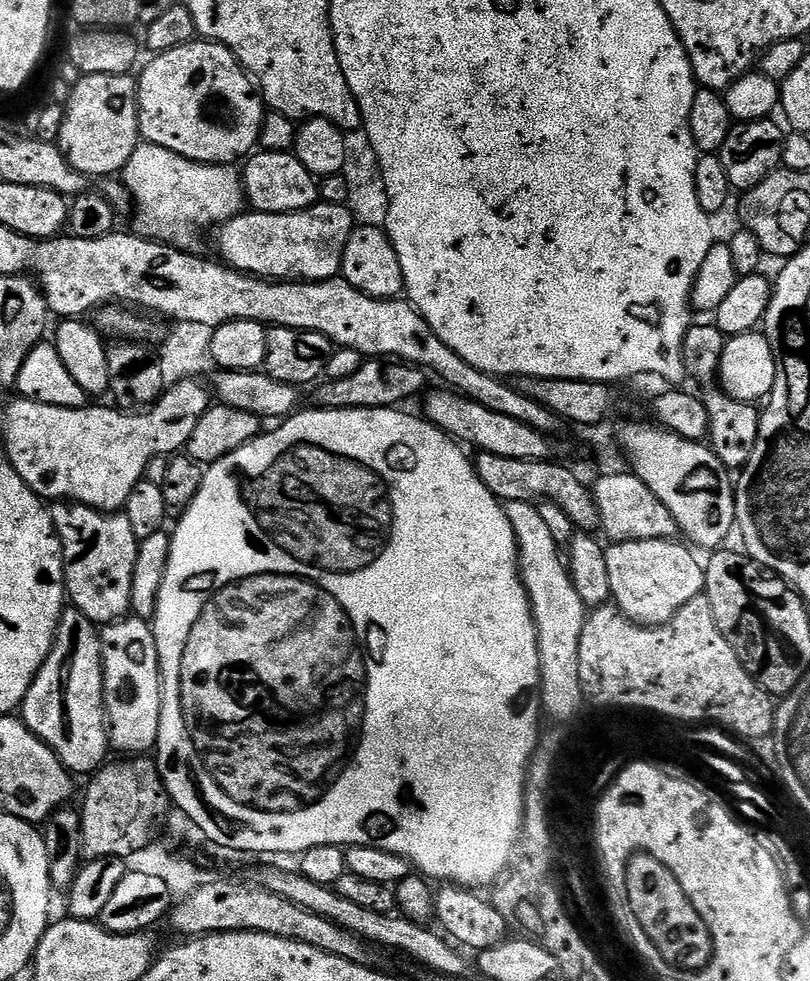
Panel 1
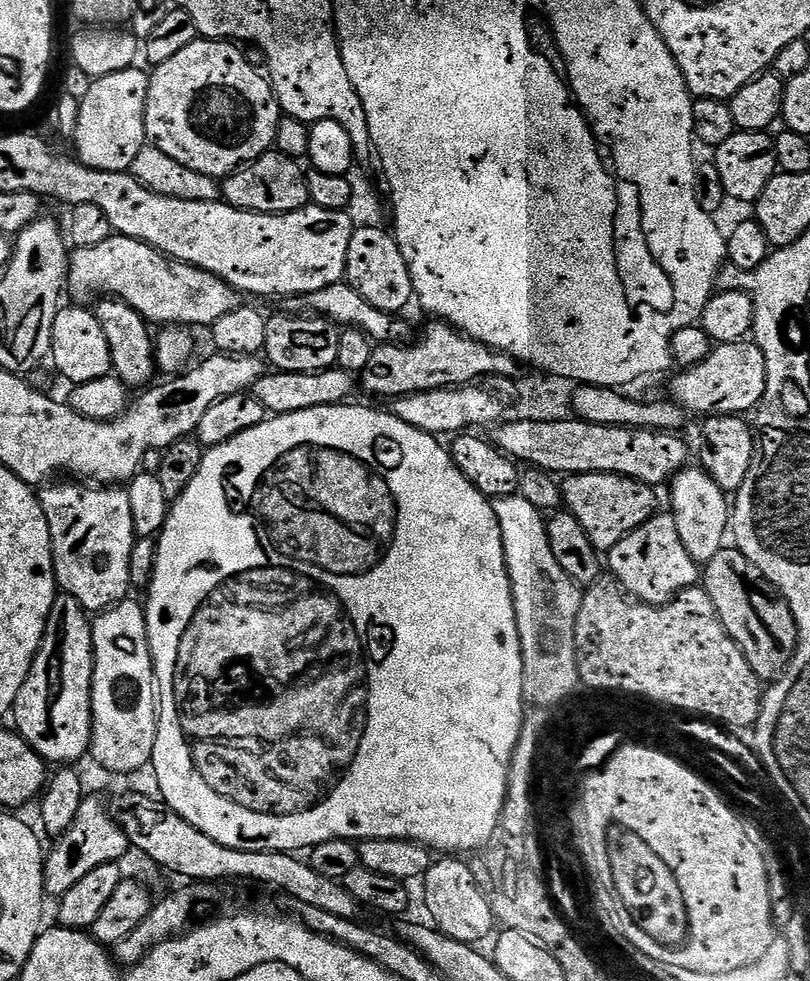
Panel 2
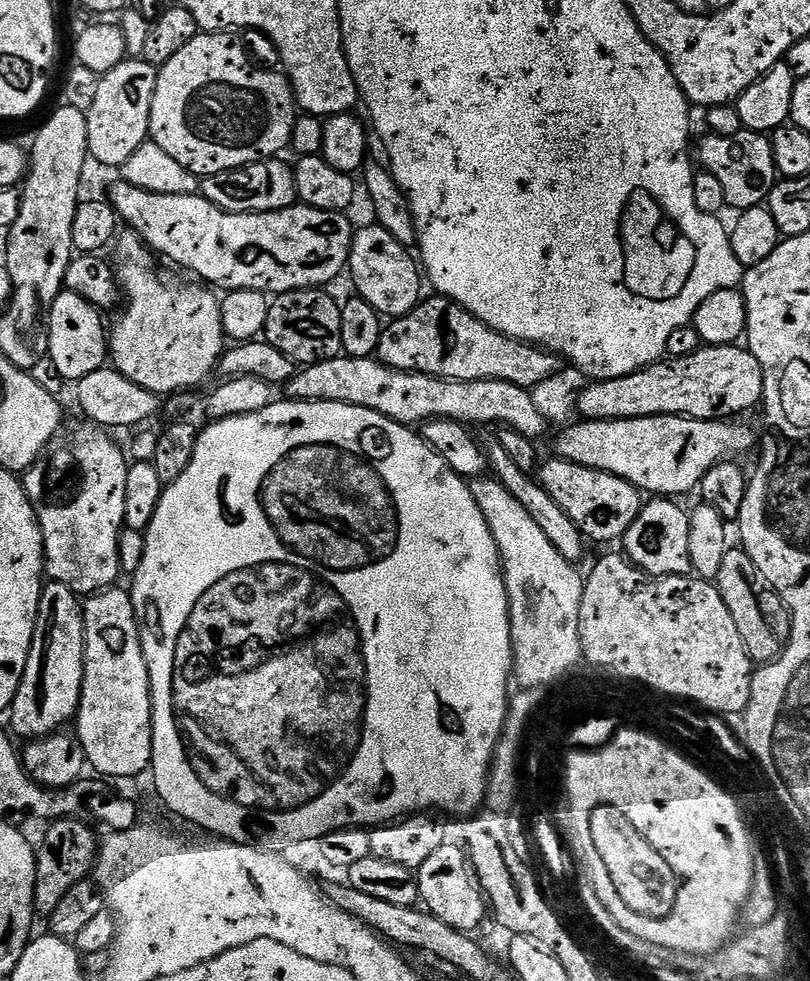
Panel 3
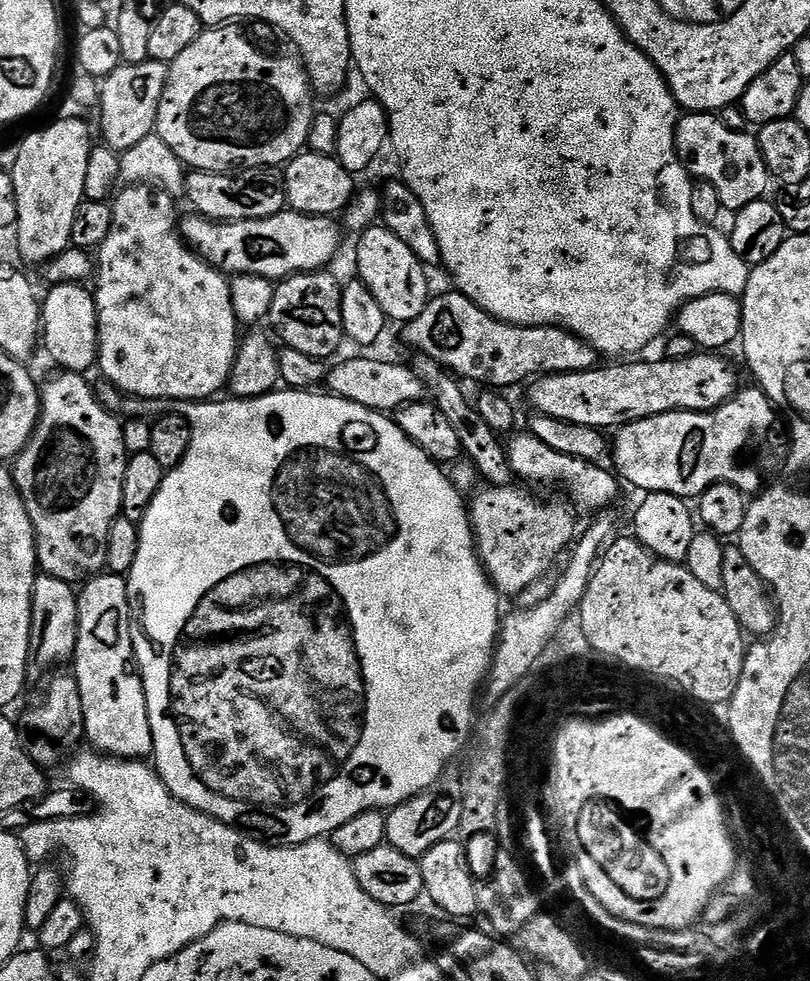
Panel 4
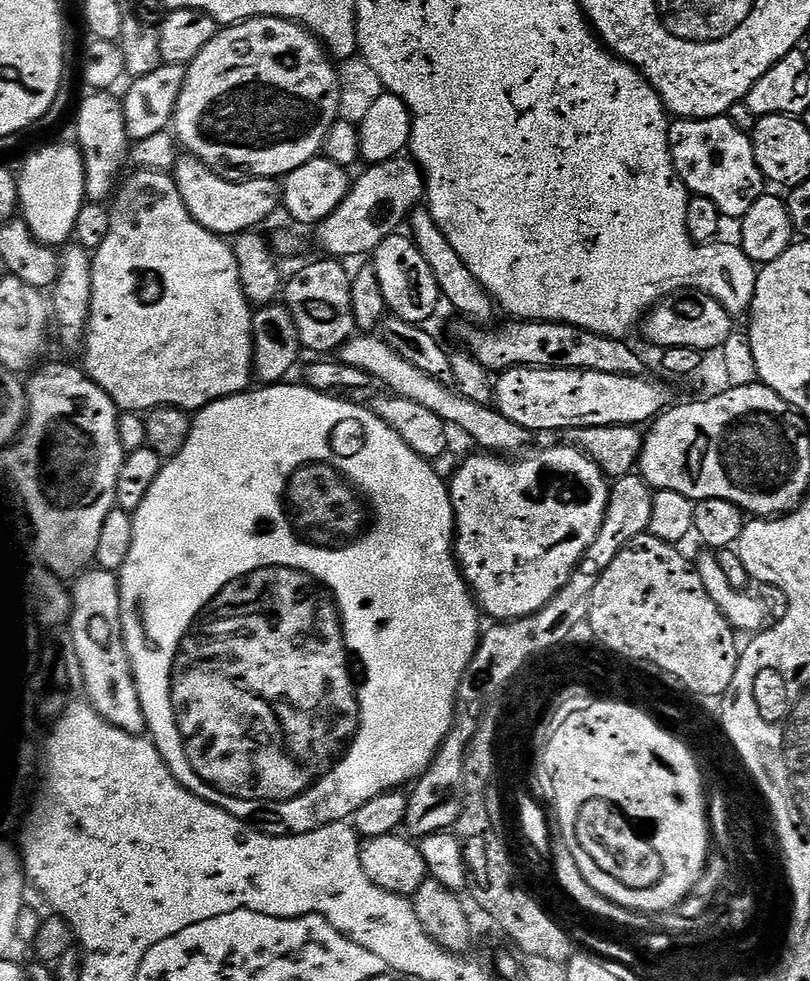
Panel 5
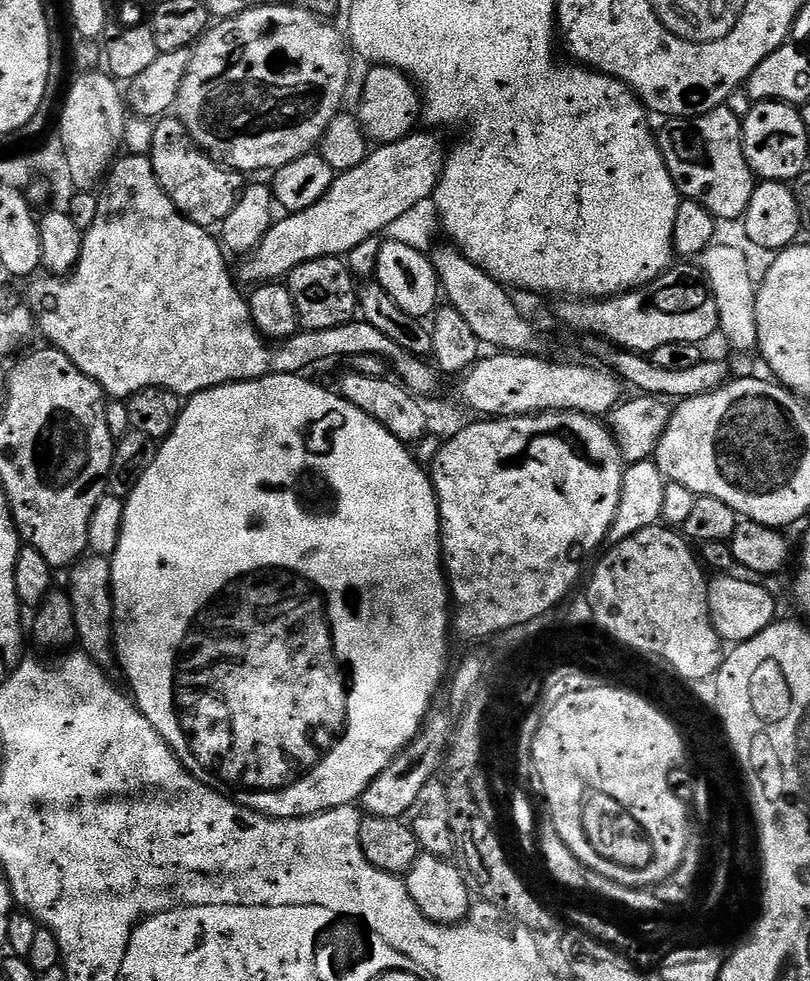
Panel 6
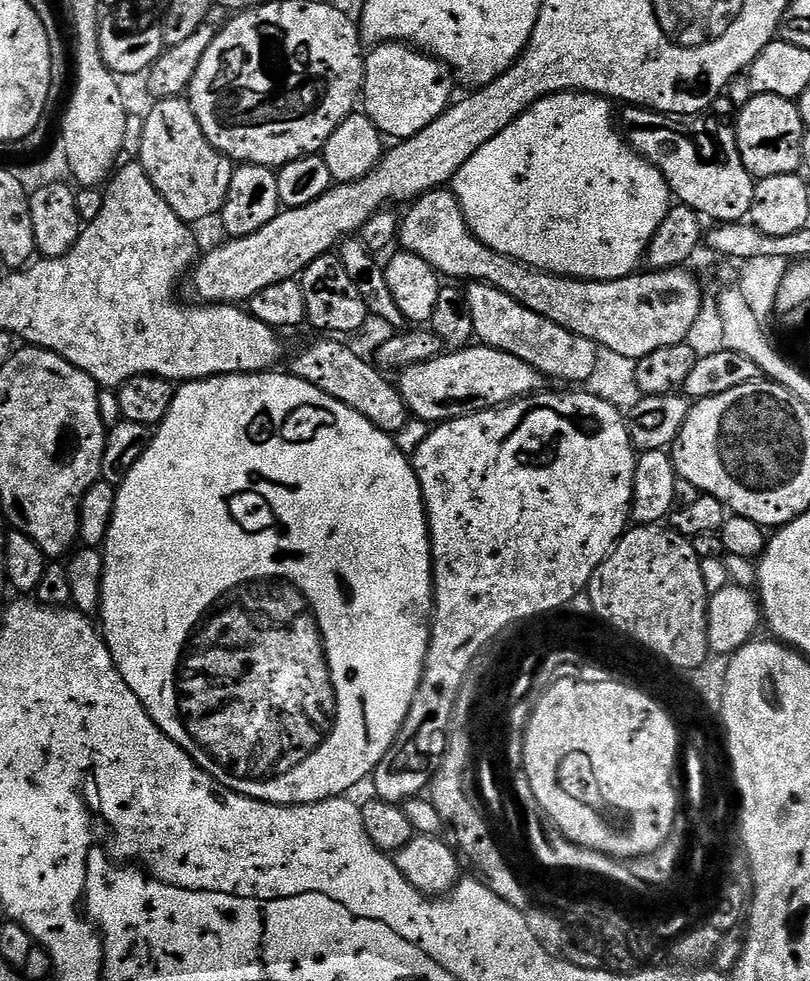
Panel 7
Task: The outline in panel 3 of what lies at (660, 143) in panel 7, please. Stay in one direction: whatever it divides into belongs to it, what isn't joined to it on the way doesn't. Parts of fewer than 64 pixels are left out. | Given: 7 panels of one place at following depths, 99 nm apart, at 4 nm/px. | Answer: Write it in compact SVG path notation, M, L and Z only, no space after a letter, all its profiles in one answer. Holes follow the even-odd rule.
M747 130L730 138L711 134L705 137L700 144L700 160L704 163L701 165L703 171L718 178L718 183L726 194L727 207L736 208L735 210L761 207L771 194L772 187L778 182L771 139L765 133Z

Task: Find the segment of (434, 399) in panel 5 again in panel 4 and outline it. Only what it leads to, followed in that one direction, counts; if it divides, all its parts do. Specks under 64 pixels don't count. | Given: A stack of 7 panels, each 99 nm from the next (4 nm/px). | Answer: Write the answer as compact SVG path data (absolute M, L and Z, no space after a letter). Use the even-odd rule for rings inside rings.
M527 430L519 432L517 431L506 444L513 477L520 479L521 476L522 479L529 480L532 484L561 484L566 491L573 492L580 499L580 504L586 511L596 512L592 514L603 513L615 502L616 495L619 494L620 488L622 489L622 484L611 471L607 472L607 467L591 464L582 458L558 454L554 450L550 450L550 446L546 446L546 442L534 438L531 432Z

